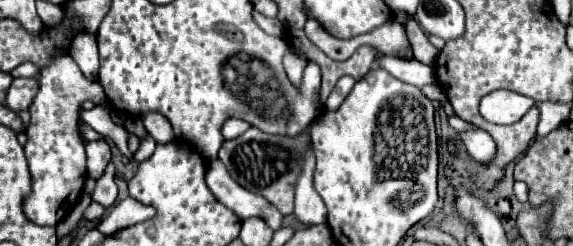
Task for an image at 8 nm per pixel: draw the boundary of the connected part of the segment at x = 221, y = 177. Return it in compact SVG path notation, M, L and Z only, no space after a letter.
M215 159L215 161L209 163L207 187L239 219L261 217L261 219L265 219L269 223L271 229L279 229L281 227L283 215L275 207L271 207L269 203L266 203L266 199L262 195L259 195L259 193L245 191L241 185L237 185L229 177L229 171L225 169L225 165L221 165L219 159Z

